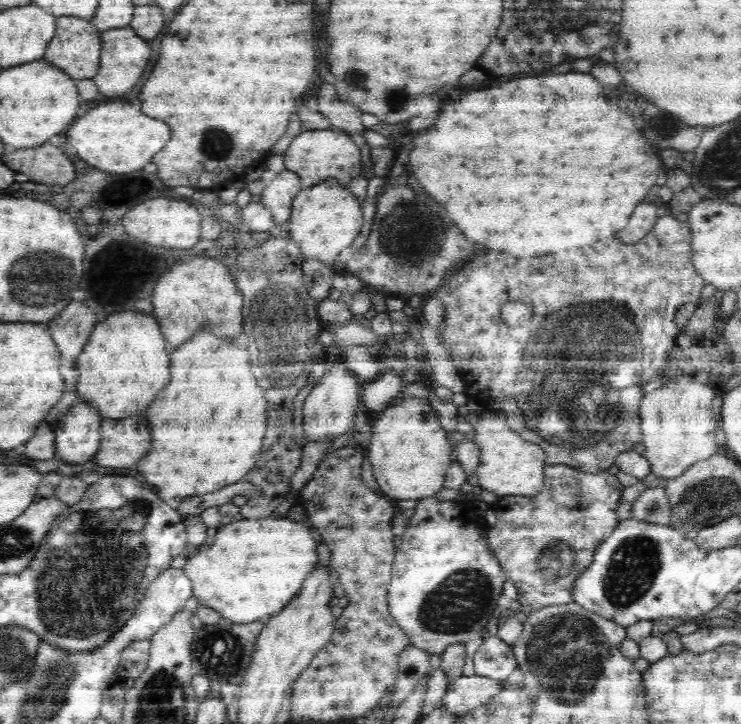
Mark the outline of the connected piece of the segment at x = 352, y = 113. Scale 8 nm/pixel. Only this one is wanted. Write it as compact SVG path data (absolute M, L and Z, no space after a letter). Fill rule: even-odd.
M324 84L318 92L319 112L326 116L335 130L363 135L362 112L352 104L343 102L336 96L336 88Z

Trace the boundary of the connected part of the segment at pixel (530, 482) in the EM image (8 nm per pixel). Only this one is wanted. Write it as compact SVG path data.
M488 410L479 414L474 428L473 442L476 442L480 450L480 464L475 472L479 490L489 490L500 497L536 496L536 493L544 488L544 468L547 465L544 449L538 448L536 444L530 444L527 440L522 440L522 437L508 426L506 417L491 414Z

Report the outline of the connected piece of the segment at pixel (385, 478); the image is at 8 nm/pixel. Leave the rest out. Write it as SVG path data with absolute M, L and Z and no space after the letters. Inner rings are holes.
M402 398L398 406L384 409L384 412L376 418L374 424L374 434L366 448L366 457L372 465L372 472L380 490L385 497L394 502L400 500L422 500L434 497L442 488L449 466L453 463L450 458L450 448L448 435L442 430L441 422L438 422L438 413L420 398Z

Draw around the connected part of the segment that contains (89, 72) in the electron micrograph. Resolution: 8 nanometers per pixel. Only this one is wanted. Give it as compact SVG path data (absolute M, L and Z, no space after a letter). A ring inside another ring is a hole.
M77 16L56 17L56 34L48 42L43 58L78 81L96 76L100 64L100 34L94 23Z

